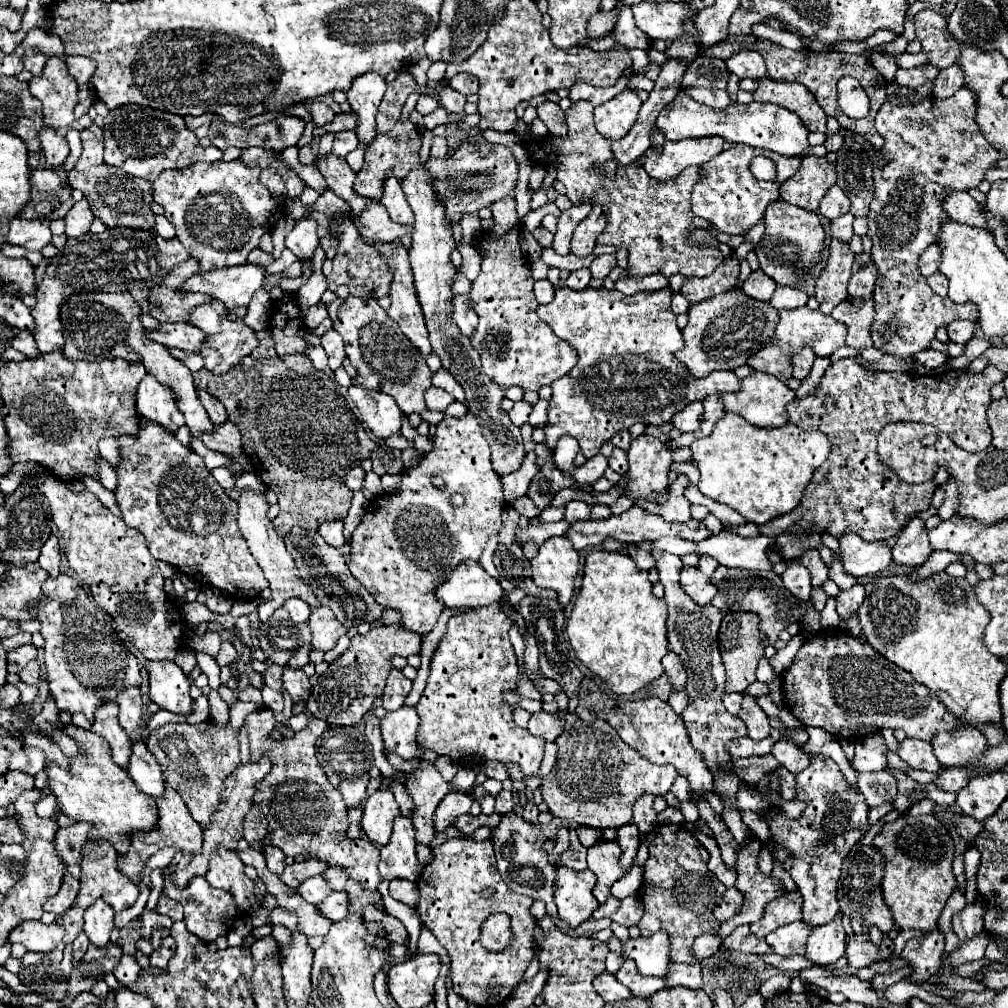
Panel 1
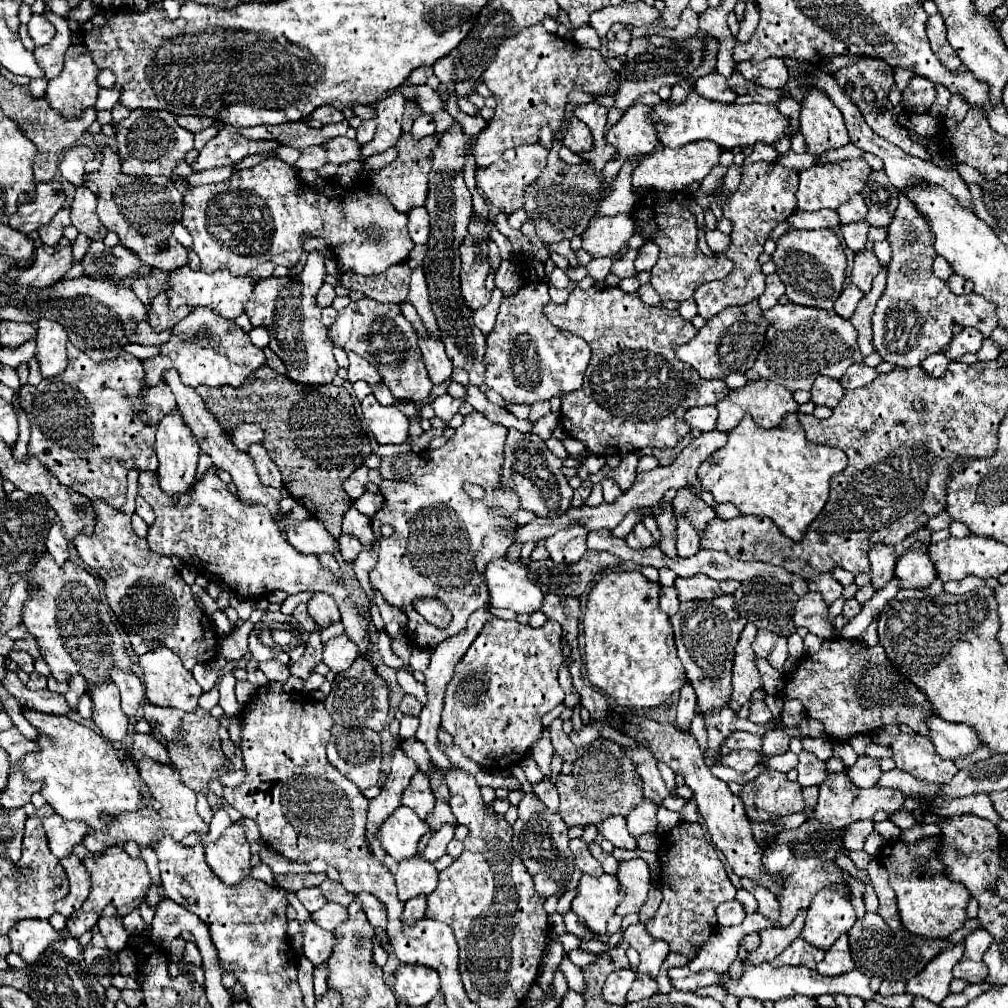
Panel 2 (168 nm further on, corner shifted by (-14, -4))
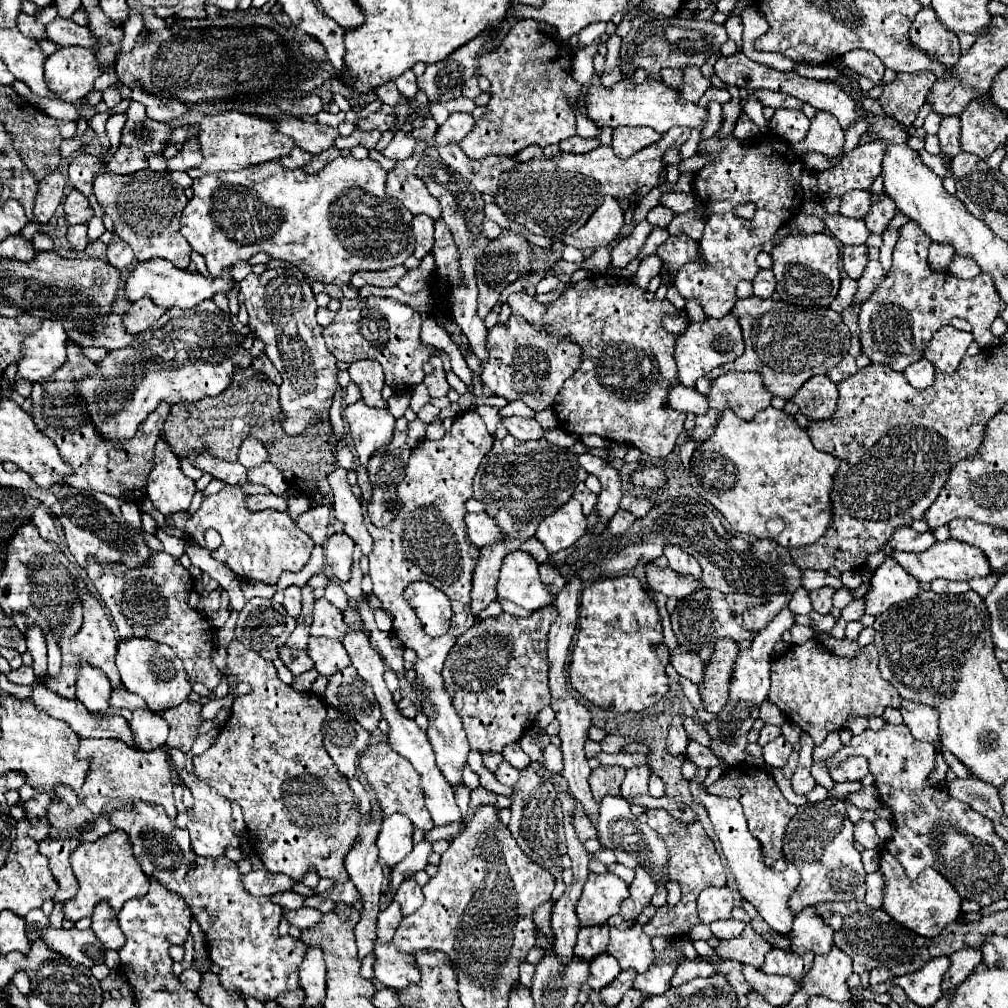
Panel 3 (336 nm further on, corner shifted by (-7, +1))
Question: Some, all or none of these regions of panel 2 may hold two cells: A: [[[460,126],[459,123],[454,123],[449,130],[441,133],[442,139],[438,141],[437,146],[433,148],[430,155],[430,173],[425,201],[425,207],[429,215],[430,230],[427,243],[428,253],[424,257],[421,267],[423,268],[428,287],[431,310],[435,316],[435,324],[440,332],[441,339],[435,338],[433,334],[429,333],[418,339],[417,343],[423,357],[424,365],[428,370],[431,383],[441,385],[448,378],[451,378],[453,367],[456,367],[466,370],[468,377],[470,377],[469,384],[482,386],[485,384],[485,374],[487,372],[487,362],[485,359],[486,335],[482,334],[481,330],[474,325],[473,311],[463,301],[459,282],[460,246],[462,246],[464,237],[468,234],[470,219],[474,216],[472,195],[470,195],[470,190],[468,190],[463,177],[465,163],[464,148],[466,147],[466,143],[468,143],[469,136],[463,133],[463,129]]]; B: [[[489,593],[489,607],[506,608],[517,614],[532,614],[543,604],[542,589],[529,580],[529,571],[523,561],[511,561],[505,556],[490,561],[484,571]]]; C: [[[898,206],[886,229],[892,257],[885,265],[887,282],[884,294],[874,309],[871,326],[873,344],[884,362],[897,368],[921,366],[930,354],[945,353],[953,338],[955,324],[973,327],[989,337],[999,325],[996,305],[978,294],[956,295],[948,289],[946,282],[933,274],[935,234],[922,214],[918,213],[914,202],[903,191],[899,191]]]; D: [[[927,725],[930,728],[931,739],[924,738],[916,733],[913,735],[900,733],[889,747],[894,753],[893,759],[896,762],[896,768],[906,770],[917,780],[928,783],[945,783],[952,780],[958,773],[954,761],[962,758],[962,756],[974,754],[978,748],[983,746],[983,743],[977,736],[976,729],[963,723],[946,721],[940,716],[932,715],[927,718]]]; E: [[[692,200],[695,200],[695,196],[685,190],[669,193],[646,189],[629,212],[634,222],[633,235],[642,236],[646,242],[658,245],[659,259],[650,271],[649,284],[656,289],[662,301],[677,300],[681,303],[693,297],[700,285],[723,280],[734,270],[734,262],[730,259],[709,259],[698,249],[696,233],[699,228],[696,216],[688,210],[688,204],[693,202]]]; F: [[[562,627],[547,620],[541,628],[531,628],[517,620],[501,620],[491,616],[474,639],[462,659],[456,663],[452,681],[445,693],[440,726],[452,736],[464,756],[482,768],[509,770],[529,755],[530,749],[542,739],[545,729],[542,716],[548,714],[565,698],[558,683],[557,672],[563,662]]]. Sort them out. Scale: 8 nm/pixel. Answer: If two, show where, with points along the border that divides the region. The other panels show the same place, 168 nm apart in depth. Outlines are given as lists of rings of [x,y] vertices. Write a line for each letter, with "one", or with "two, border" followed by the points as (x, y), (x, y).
A: two, border (441, 339), (447, 358), (453, 366)
B: one
C: one
D: two, border (931, 739), (935, 751), (940, 756), (953, 761)
E: one
F: one

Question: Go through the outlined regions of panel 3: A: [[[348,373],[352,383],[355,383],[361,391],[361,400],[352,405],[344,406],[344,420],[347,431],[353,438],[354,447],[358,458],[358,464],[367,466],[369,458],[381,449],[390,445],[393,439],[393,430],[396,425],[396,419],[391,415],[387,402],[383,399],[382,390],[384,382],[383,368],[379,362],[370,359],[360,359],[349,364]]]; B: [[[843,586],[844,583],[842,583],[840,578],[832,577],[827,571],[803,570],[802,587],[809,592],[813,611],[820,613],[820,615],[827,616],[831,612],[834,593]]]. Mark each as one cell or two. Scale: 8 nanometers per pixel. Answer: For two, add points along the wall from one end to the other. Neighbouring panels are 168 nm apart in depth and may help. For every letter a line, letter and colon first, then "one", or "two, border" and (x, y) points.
A: two, border (361, 400), (369, 406), (387, 408)
B: two, border (808, 591), (825, 585), (828, 585), (834, 591)

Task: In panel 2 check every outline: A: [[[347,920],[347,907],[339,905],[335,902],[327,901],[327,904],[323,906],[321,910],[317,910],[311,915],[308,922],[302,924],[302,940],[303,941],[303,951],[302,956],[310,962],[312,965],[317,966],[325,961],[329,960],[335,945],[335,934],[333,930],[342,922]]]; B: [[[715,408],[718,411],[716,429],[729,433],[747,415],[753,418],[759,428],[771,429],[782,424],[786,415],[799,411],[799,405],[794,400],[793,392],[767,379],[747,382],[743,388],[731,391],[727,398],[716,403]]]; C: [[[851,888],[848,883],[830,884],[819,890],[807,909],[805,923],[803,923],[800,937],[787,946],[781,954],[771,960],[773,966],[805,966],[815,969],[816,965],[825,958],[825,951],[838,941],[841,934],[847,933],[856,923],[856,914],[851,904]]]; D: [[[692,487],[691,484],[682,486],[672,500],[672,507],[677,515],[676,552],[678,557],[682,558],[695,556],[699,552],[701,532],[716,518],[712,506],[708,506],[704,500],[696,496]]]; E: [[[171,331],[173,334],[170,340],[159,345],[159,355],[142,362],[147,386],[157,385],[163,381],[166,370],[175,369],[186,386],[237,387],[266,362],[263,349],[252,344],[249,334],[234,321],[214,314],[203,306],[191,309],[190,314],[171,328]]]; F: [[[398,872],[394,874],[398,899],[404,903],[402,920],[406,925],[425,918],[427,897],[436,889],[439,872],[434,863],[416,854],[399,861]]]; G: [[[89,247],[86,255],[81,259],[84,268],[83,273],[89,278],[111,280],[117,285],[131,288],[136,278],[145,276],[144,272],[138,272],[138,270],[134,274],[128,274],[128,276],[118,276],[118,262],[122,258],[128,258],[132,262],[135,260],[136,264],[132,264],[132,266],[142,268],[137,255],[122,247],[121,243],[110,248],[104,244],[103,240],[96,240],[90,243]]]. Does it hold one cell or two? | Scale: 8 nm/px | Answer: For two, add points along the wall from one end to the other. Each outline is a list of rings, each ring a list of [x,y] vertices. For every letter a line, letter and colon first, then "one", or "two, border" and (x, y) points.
A: two, border (311, 917), (323, 929), (332, 931)
B: one
C: two, border (800, 937), (813, 945), (825, 950)
D: two, border (677, 517), (680, 514), (684, 514), (700, 533)
E: one
F: two, border (426, 897), (423, 894), (418, 894), (404, 903)
G: one

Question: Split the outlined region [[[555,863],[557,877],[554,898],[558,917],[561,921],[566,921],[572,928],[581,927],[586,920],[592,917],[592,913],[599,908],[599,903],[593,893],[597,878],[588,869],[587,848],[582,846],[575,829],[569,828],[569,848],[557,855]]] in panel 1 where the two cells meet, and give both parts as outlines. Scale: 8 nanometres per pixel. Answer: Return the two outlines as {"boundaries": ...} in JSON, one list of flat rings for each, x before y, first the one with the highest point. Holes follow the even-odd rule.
{"boundaries":[[[569,828,569,848,557,855,555,863,575,871,588,869,587,848,582,846,575,829]],[[566,866,556,867,554,898,558,917,572,928,581,927,599,908,593,893,597,878,589,869,575,871]]]}

